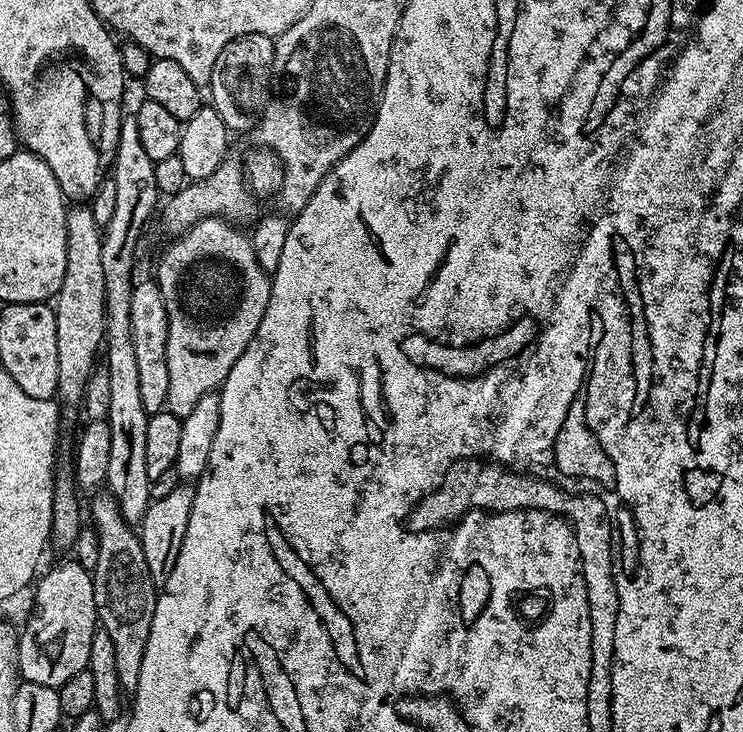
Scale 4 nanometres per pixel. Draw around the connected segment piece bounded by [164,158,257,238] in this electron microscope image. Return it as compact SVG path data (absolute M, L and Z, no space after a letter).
M229 158L222 162L222 166L218 166L218 170L214 170L214 174L210 174L210 178L185 184L182 191L167 201L168 205L164 208L164 228L169 232L169 237L175 238L206 216L218 216L229 222L251 221L257 215L255 202L257 203L254 193L245 180L241 161Z

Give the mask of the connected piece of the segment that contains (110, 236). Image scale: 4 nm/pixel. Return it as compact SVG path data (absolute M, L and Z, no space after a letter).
M125 115L120 122L119 142L112 167L116 205L112 220L103 231L101 261L105 282L106 371L110 378L110 410L106 417L110 426L110 466L106 488L115 498L122 518L133 526L139 525L140 519L146 514L151 501L152 484L152 479L146 474L146 426L150 413L142 406L142 390L138 387L138 361L134 359L130 314L138 238L160 199L154 168L155 161L152 161L139 141L135 115Z

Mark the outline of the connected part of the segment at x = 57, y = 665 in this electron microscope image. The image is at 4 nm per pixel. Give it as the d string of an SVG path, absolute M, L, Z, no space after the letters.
M75 558L67 559L35 581L36 609L20 632L21 677L57 690L66 678L88 666L90 642L98 631L92 573Z

